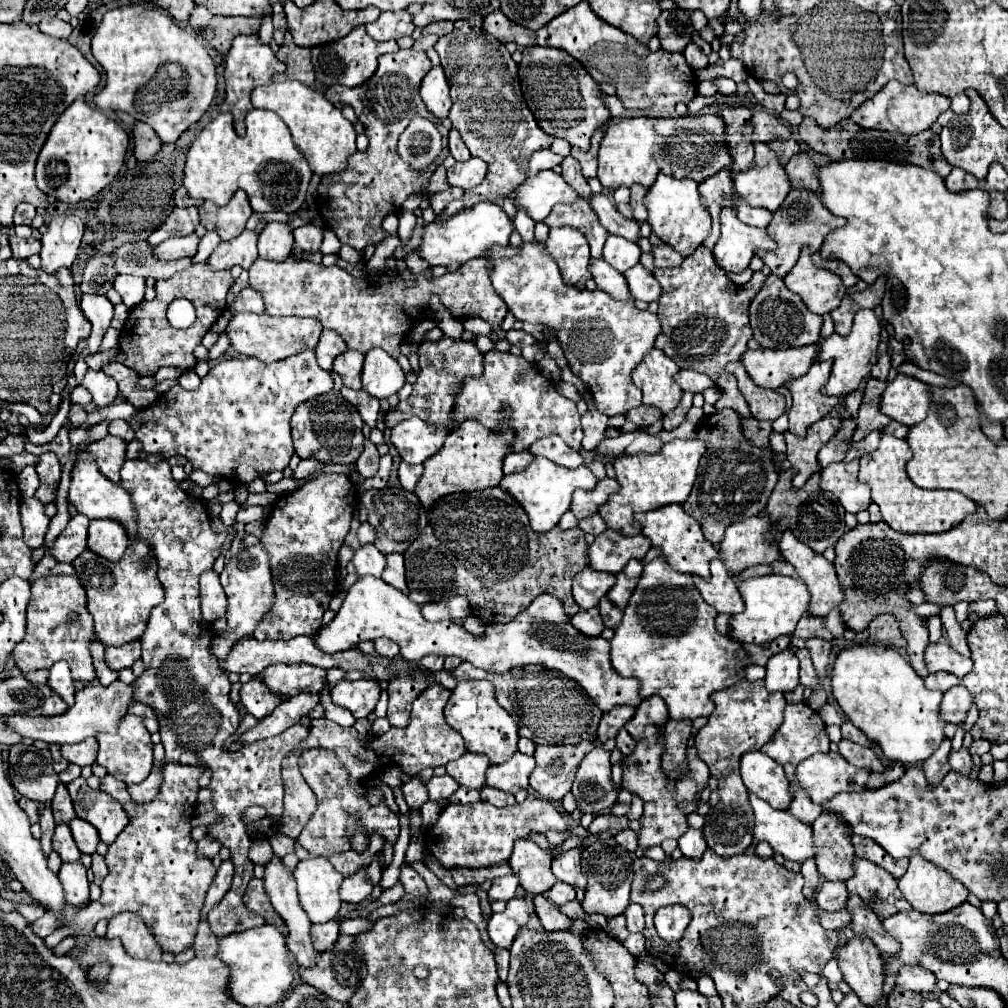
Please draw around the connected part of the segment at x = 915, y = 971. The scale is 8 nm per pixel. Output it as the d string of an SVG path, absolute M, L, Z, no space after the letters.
M902 966L898 970L896 984L906 990L930 992L936 984L936 976L932 976L932 972L928 972L926 968L920 968L920 966Z

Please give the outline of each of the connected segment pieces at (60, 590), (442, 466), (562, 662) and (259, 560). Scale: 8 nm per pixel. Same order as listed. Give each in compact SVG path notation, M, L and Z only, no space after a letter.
M48 576L32 582L32 598L28 602L28 614L26 614L26 636L16 648L12 650L16 666L26 674L38 668L50 668L54 662L66 660L72 670L72 678L76 682L92 682L96 678L96 672L92 668L92 658L90 658L90 640L94 638L94 624L92 616L86 610L86 590L74 576Z
M466 420L462 422L448 438L444 448L424 462L424 474L420 476L414 494L418 496L424 508L430 508L438 498L454 494L454 492L472 492L498 486L502 480L502 460L510 452L512 430L488 432L488 428L480 426L480 422Z
M364 576L360 578L354 586L350 586L348 590L348 596L342 604L342 608L338 610L336 618L328 624L328 626L322 626L314 636L314 644L330 654L330 652L344 652L344 650L350 650L354 648L356 644L364 642L364 640L376 640L376 638L390 638L394 640L398 646L400 646L400 656L404 660L412 660L412 662L418 662L420 658L428 656L428 654L436 654L436 656L458 656L460 660L468 660L488 672L508 672L510 668L514 666L526 666L526 664L542 664L546 668L552 668L552 670L560 670L564 672L568 678L576 680L578 684L582 684L582 688L588 692L588 696L594 700L594 704L606 712L611 710L615 706L630 705L638 707L642 698L640 697L640 680L636 678L624 678L620 676L612 664L610 664L610 644L604 640L604 638L588 638L580 632L576 632L576 628L572 628L568 616L564 616L564 608L562 604L550 596L550 594L542 594L538 596L520 616L516 616L512 622L508 624L490 624L486 626L486 634L484 638L478 638L478 636L472 636L468 634L462 626L456 626L448 620L444 622L426 622L422 616L420 616L420 608L406 596L402 594L400 590L392 588L390 584L386 584L384 580L380 578L374 578L374 576Z
M244 534L244 536L234 538L232 548L226 552L226 564L220 574L220 582L228 596L228 606L226 606L228 630L224 638L212 640L212 652L218 656L218 660L224 660L224 656L230 652L230 648L238 640L254 632L258 622L270 612L274 604L274 584L272 584L268 554L260 548L260 540L256 536Z

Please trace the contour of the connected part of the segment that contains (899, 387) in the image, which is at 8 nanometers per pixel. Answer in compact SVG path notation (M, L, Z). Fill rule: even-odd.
M900 372L892 382L888 382L880 410L892 420L898 420L906 426L914 426L928 416L930 394L932 386Z

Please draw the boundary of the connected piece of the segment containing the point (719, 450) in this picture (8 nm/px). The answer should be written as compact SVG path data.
M720 410L704 416L698 426L702 428L696 430L696 438L706 442L706 452L700 460L698 478L684 510L700 522L706 540L718 544L730 524L756 516L766 508L766 502L778 482L778 472L770 458L770 450L760 450L748 444L734 410Z

